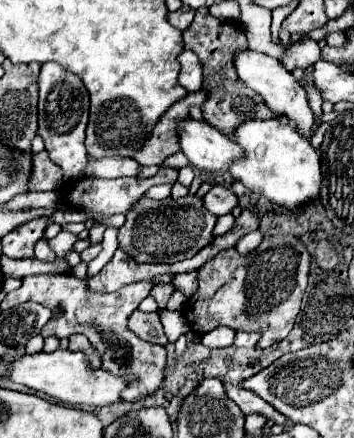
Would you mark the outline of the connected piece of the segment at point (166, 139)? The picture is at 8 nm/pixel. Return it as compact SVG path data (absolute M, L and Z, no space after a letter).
M204 91L188 93L184 99L176 101L172 105L172 109L168 109L158 119L150 137L144 139L142 147L132 155L132 159L138 161L140 165L162 165L166 157L178 153L180 145L178 145L178 137L176 137L176 119L188 117L188 107L202 105L204 101L206 101Z

